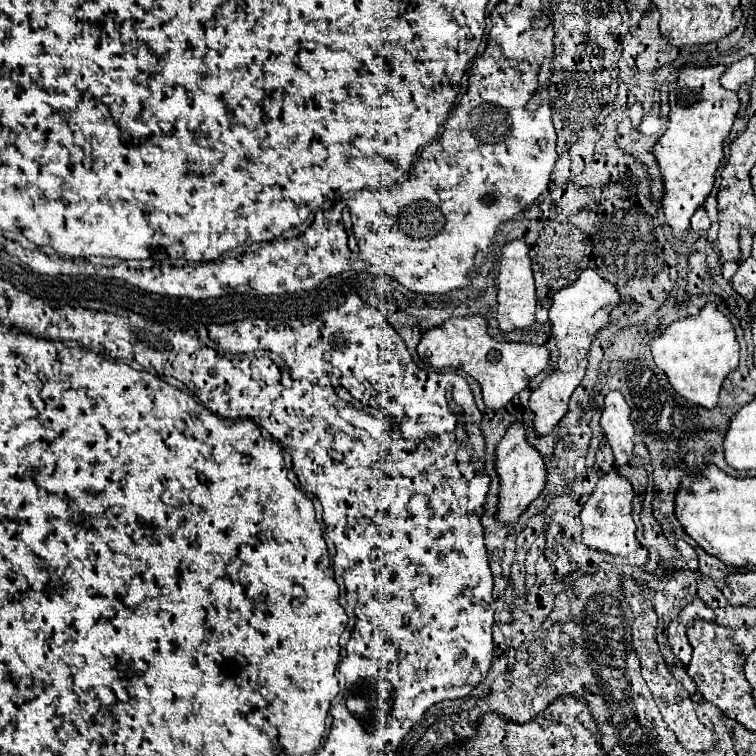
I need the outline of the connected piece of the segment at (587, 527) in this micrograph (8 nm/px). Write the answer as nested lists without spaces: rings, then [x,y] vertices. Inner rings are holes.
[[[608,472],[602,474],[594,492],[590,494],[590,498],[586,500],[586,504],[582,506],[580,512],[580,520],[582,520],[582,544],[586,548],[598,550],[598,552],[606,552],[612,556],[628,556],[638,548],[636,536],[634,536],[634,520],[632,520],[632,502],[634,492],[632,492],[632,484],[620,476],[618,472]]]

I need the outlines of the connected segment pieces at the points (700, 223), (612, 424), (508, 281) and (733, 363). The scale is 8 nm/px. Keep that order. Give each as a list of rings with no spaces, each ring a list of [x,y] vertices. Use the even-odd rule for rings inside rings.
[[[698,208],[698,212],[692,214],[690,218],[690,230],[692,232],[702,232],[702,230],[708,230],[710,224],[708,224],[708,214],[704,214],[704,208]]]
[[[610,392],[604,398],[600,426],[608,444],[612,446],[616,466],[626,464],[634,448],[634,442],[632,442],[634,426],[630,422],[630,406],[626,404],[624,396],[620,396],[620,392]]]
[[[512,240],[502,246],[502,254],[500,254],[498,326],[502,332],[526,330],[534,324],[534,312],[536,312],[536,294],[534,294],[534,278],[532,278],[528,246],[524,240]]]
[[[708,302],[696,316],[672,322],[658,338],[654,338],[652,356],[656,366],[666,372],[676,394],[702,408],[714,408],[724,378],[738,368],[740,346],[730,320],[716,308],[716,302]]]

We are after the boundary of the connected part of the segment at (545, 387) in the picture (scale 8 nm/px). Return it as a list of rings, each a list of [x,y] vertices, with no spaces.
[[[586,268],[574,284],[554,294],[548,316],[550,316],[550,326],[552,326],[552,338],[556,340],[560,358],[554,372],[530,396],[530,410],[534,412],[534,432],[538,436],[550,434],[552,428],[566,414],[568,400],[572,392],[576,390],[576,386],[580,384],[580,380],[584,378],[590,344],[596,332],[608,324],[610,310],[618,306],[618,302],[620,302],[618,290],[610,282],[600,278],[592,268]]]

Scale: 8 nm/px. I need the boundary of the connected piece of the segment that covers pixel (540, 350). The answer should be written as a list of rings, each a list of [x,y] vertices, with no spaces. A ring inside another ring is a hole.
[[[482,316],[448,318],[444,324],[422,334],[416,352],[424,364],[430,364],[434,368],[452,366],[470,374],[480,384],[484,404],[488,404],[490,410],[504,408],[548,364],[546,346],[498,342],[488,336],[486,320]]]

